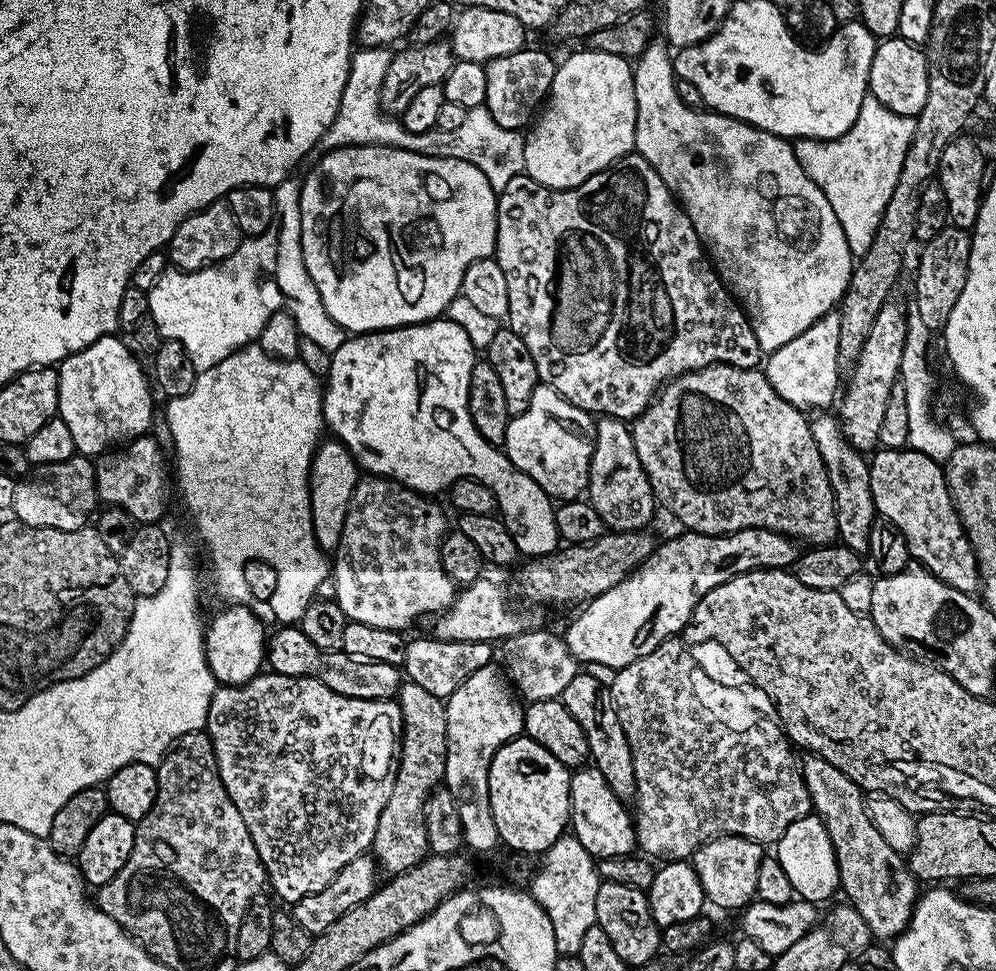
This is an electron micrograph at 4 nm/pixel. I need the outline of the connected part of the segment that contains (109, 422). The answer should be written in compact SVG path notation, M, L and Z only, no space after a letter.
M116 334L98 338L98 342L78 350L58 365L58 416L70 426L77 453L89 458L136 440L152 424L154 388L149 373L145 365L143 368L136 361L137 353L119 338Z

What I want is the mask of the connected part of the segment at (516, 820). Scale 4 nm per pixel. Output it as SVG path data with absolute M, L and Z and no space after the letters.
M519 735L515 740L506 742L494 754L488 771L490 782L490 806L494 814L496 835L513 848L513 853L539 852L544 854L560 836L565 835L570 824L572 807L570 806L570 782L572 777L569 769L565 768L546 746L534 742L529 736Z

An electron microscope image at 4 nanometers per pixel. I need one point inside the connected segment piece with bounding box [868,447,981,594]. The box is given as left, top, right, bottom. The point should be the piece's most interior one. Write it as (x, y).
(909, 488)

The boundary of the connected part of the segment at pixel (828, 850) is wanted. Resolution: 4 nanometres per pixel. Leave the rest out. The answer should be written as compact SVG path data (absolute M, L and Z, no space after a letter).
M809 814L791 824L780 835L780 839L775 841L774 854L778 862L782 862L782 870L786 870L790 886L794 886L799 899L819 905L820 900L828 900L835 892L837 894L840 888L838 862L830 834L827 833L827 828L818 815Z

